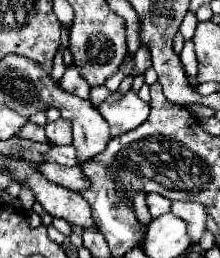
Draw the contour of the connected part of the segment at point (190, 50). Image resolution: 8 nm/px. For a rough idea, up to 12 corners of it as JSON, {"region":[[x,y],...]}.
{"region":[[190,40],[184,44],[180,60],[188,68],[188,78],[196,74],[196,56]]}

